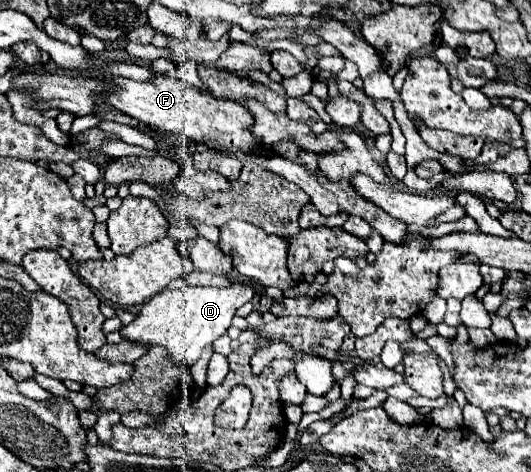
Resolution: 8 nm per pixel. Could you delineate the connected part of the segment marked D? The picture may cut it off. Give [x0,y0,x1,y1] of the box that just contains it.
[120,283,252,367]

